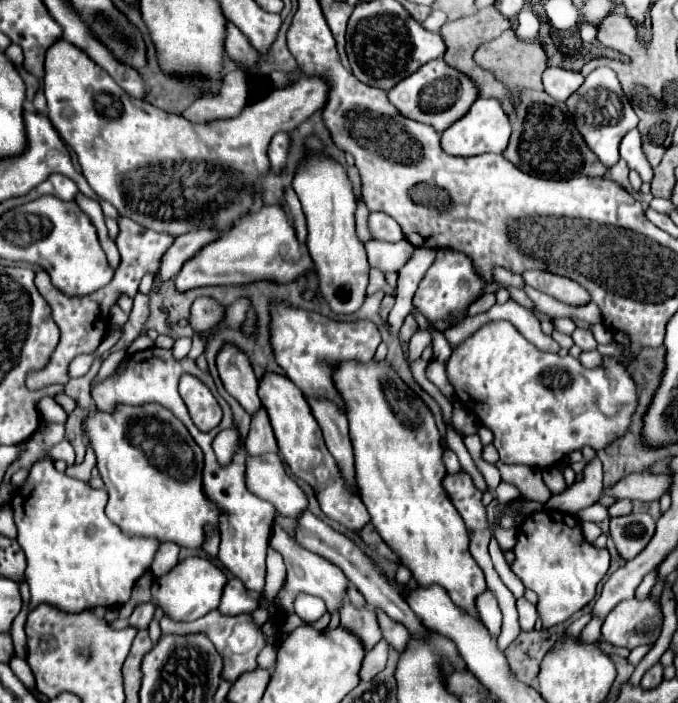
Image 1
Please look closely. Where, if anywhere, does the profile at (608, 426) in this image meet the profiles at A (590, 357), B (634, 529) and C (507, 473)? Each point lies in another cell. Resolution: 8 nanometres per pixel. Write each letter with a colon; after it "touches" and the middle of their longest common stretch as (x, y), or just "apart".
A: touches (590, 367)
B: apart
C: touches (520, 464)

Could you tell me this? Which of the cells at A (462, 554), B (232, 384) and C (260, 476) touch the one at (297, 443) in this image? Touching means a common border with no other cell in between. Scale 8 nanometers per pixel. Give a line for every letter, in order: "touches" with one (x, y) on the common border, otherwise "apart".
A: touches (365, 506)
B: touches (258, 393)
C: touches (283, 462)

